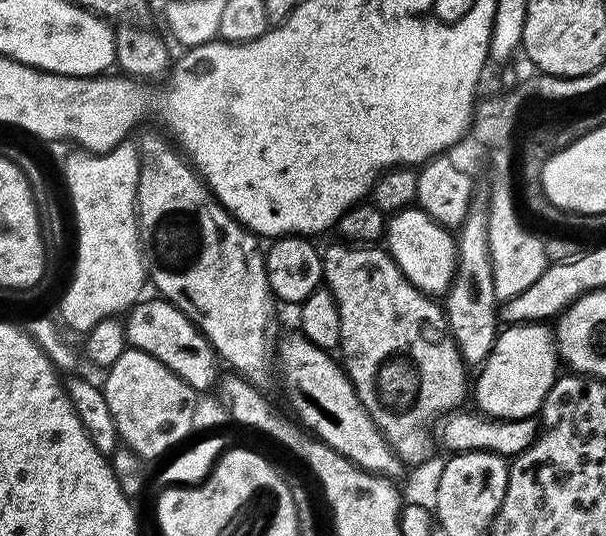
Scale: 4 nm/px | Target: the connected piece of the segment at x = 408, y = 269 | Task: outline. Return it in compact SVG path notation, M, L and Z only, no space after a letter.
M413 205L395 212L387 220L387 237L388 254L416 288L433 297L443 296L448 291L456 276L457 264L457 240L449 228L436 223L419 206Z

